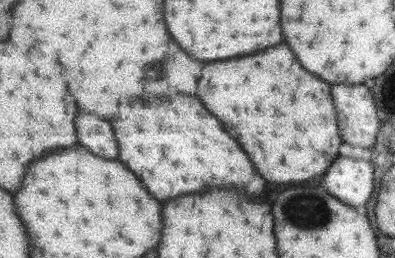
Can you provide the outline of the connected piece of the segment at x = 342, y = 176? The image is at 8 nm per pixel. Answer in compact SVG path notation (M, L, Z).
M336 157L328 171L322 175L326 191L348 207L364 205L374 191L372 167L366 161Z

